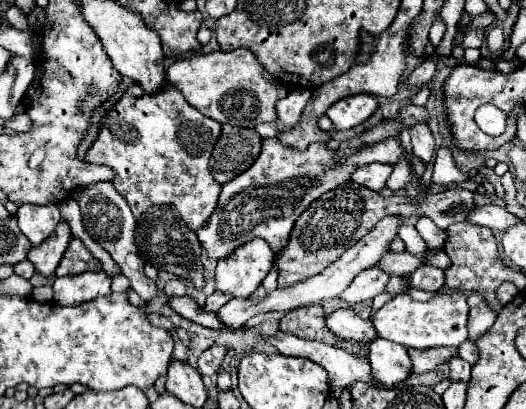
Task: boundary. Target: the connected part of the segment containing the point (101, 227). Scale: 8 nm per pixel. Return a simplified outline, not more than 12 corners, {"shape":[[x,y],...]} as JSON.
{"shape":[[111,181],[73,191],[83,227],[143,301],[157,295],[135,217]]}

